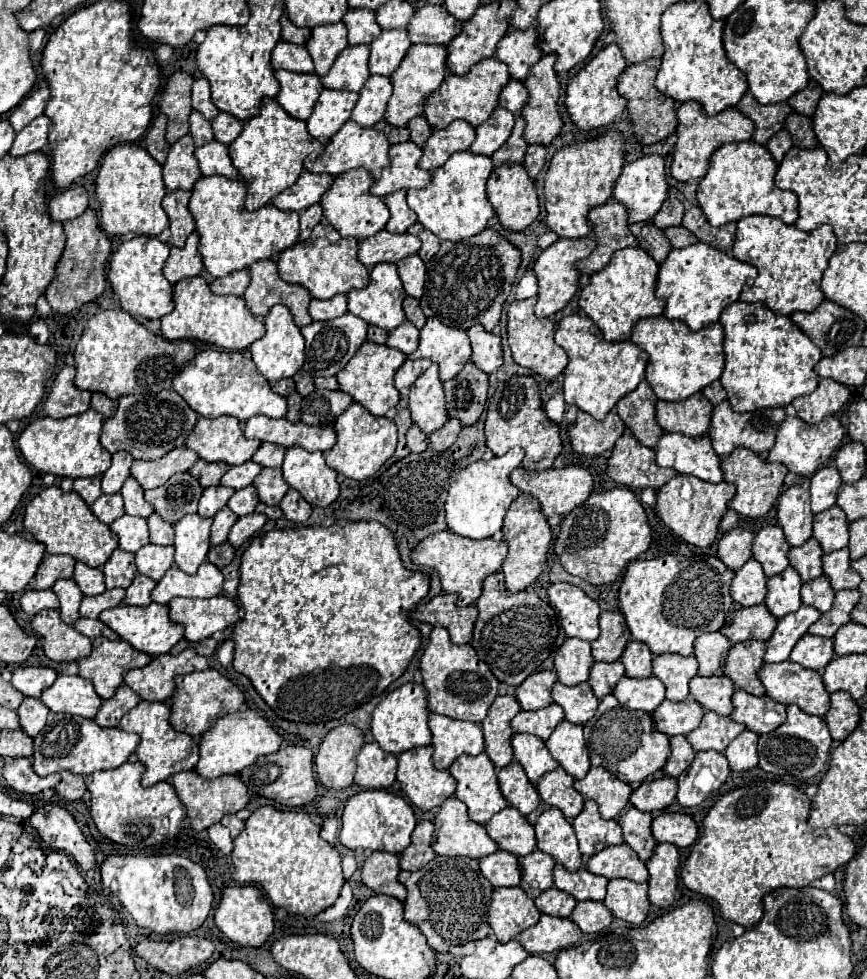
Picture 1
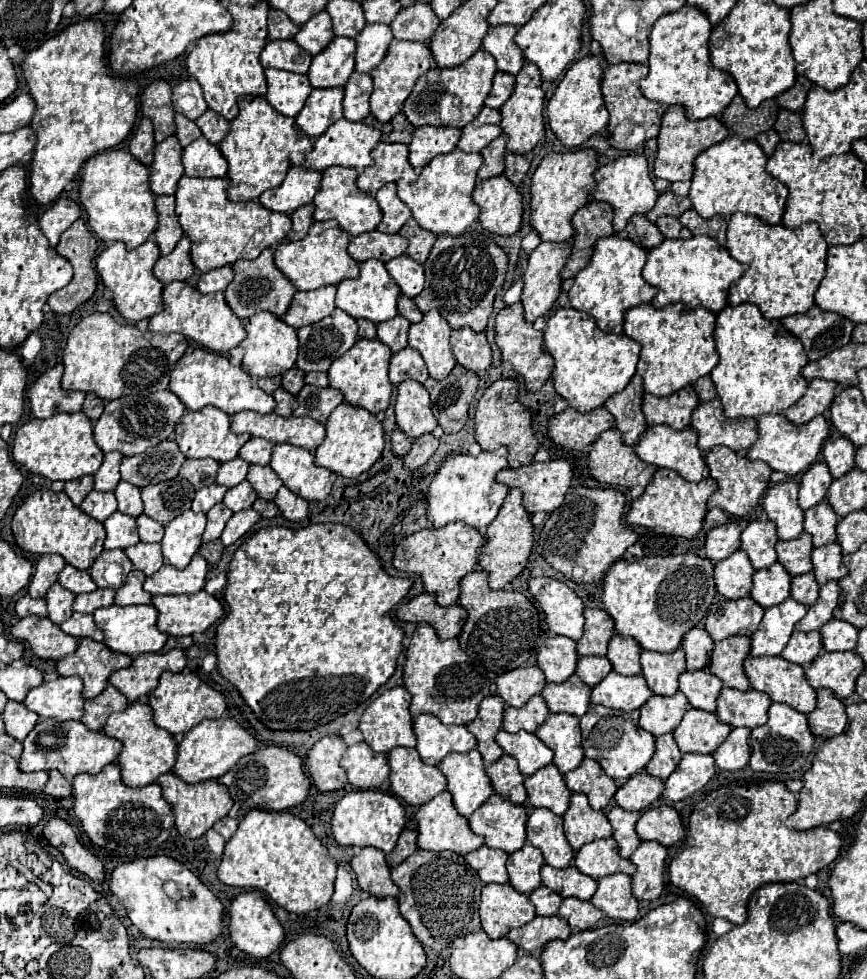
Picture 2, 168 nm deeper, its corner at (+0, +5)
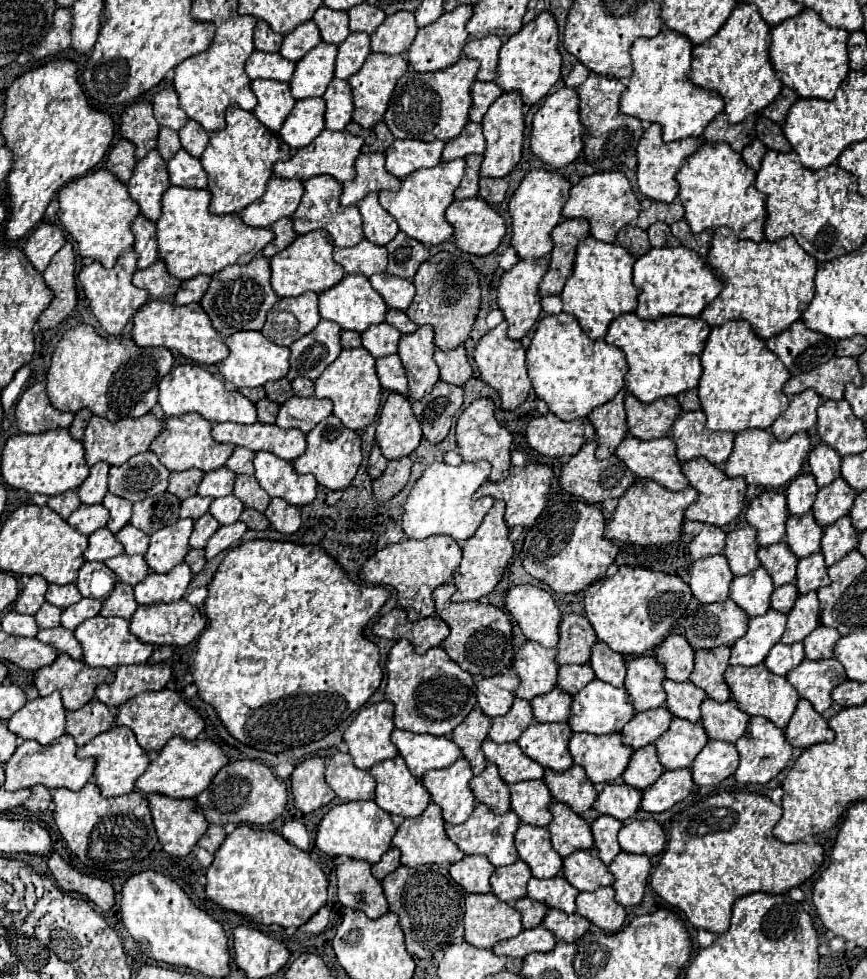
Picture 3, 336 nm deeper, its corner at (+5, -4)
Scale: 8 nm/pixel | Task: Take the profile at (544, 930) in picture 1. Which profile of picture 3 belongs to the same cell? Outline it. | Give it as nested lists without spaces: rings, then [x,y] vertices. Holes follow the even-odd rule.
[[[543,926],[521,930],[511,940],[501,940],[493,946],[497,956],[511,956],[511,958],[525,958],[531,952],[549,952],[555,946],[555,936],[545,930]]]

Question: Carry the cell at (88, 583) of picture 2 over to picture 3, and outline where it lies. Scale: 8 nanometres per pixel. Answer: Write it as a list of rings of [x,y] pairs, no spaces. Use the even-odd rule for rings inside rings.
[[[49,584],[45,600],[53,606],[61,606],[67,608],[75,602],[79,602],[83,596],[79,594],[79,590],[75,588],[75,584],[65,584],[65,586],[57,586],[57,584]]]

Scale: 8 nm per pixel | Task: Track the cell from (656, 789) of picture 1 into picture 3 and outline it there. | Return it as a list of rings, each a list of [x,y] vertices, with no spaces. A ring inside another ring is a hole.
[[[607,784],[595,798],[593,810],[617,820],[631,818],[641,804],[641,792],[627,784]]]

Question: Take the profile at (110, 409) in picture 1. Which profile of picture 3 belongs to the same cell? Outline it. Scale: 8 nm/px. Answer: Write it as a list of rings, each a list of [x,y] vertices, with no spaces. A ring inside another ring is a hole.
[[[79,410],[79,412],[75,414],[73,424],[69,426],[69,432],[73,434],[75,440],[81,440],[81,438],[83,438],[83,432],[85,432],[85,428],[87,428],[87,424],[89,424],[89,418],[91,418],[91,412],[89,412],[89,410]]]

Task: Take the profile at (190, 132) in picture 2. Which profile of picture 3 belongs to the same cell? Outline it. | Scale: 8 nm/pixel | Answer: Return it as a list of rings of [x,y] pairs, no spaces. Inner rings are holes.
[[[161,128],[159,130],[159,142],[157,142],[157,150],[161,154],[161,158],[167,162],[169,158],[173,158],[173,154],[177,150],[181,150],[181,142],[177,138],[177,132],[175,130],[169,130],[169,128]]]

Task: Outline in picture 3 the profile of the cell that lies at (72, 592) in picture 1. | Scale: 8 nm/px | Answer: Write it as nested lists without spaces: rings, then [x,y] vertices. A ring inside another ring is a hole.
[[[43,604],[37,614],[35,614],[35,620],[37,620],[37,626],[39,628],[55,628],[61,620],[61,608],[53,606],[53,604]]]

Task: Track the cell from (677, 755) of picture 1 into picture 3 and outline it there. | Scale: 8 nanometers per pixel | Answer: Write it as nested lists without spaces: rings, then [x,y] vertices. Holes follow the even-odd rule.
[[[645,746],[633,752],[629,766],[621,774],[621,778],[625,780],[625,784],[637,790],[643,790],[645,786],[651,786],[661,776],[661,772],[663,772],[663,766],[657,760],[655,746]]]

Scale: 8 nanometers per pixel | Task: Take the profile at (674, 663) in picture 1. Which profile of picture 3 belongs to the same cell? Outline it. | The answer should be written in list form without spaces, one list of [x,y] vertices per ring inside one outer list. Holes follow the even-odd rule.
[[[641,656],[627,660],[627,676],[623,688],[627,690],[631,704],[637,712],[645,712],[651,708],[659,708],[665,704],[665,692],[663,692],[663,678],[665,670],[661,670],[661,664],[653,656]]]

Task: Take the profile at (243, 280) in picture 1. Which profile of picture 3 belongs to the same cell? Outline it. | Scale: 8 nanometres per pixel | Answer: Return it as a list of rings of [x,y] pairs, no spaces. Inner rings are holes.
[[[195,276],[189,280],[183,280],[179,290],[175,292],[175,304],[191,304],[199,302],[209,286],[209,276]]]

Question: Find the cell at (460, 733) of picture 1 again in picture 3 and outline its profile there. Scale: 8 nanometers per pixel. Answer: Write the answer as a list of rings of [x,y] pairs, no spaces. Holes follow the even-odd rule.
[[[393,730],[391,742],[397,746],[399,756],[405,760],[409,772],[417,778],[431,768],[445,768],[461,758],[457,744],[447,736]]]

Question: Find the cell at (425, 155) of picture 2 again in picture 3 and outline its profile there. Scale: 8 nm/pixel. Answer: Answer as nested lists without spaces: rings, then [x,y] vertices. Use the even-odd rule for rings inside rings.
[[[395,140],[385,150],[385,170],[397,178],[405,178],[409,172],[419,168],[431,168],[441,162],[441,140]]]

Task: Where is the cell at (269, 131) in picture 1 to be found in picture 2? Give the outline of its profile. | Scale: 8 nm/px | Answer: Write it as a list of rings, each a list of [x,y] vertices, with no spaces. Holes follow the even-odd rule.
[[[246,95],[240,99],[240,113],[230,125],[228,137],[218,145],[222,155],[228,161],[228,179],[230,189],[228,195],[232,201],[256,201],[266,189],[278,187],[288,175],[290,153],[300,151],[308,153],[312,149],[312,139],[306,137],[294,119],[282,117],[276,109],[264,99],[256,95]]]

